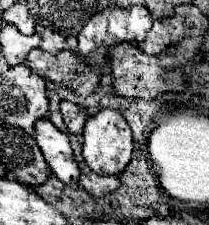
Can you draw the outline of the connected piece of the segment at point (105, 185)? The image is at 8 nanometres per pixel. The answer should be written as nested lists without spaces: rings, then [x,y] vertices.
[[[68,133],[68,139],[70,139],[70,145],[74,149],[74,159],[76,159],[78,167],[80,167],[80,181],[78,181],[78,185],[84,187],[92,197],[104,197],[104,195],[112,193],[112,191],[116,191],[120,187],[118,177],[114,177],[114,175],[100,177],[92,169],[88,169],[84,159],[82,159],[82,145],[78,143],[78,139],[72,133]]]

